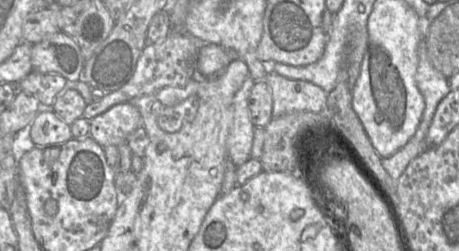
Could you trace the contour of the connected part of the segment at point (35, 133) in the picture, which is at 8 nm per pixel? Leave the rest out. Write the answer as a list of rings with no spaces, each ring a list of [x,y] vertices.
[[[41,109],[31,122],[29,131],[32,141],[40,147],[61,145],[72,138],[71,125],[59,118],[53,110]]]

